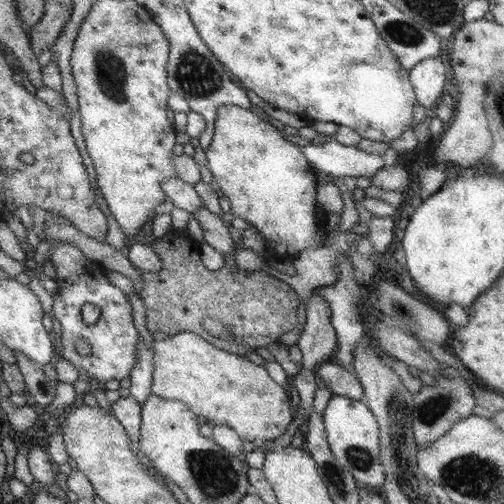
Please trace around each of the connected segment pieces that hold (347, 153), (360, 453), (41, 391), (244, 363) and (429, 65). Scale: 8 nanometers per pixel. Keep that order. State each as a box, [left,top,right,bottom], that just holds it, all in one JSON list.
[[301,138,384,179],[322,395,385,492],[12,350,57,408],[152,332,292,452],[410,56,446,113]]

